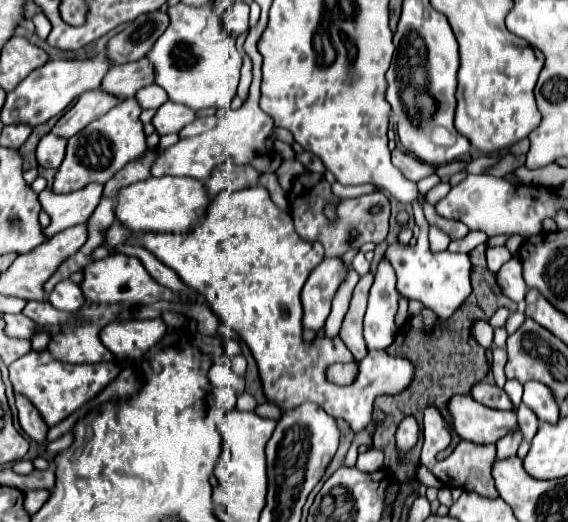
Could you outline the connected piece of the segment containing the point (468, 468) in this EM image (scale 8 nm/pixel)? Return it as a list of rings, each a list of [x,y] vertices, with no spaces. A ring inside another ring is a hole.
[[[424,418],[422,425],[422,437],[424,448],[421,450],[420,463],[424,464],[428,469],[432,470],[436,474],[436,478],[448,486],[448,488],[460,488],[460,490],[468,490],[468,492],[478,492],[486,498],[498,498],[498,492],[494,488],[494,480],[492,480],[492,464],[496,460],[496,446],[494,444],[488,444],[488,446],[476,446],[474,442],[468,442],[468,440],[460,440],[456,444],[456,448],[452,450],[450,456],[446,456],[444,460],[437,460],[432,455],[428,455],[428,446],[424,444]]]

